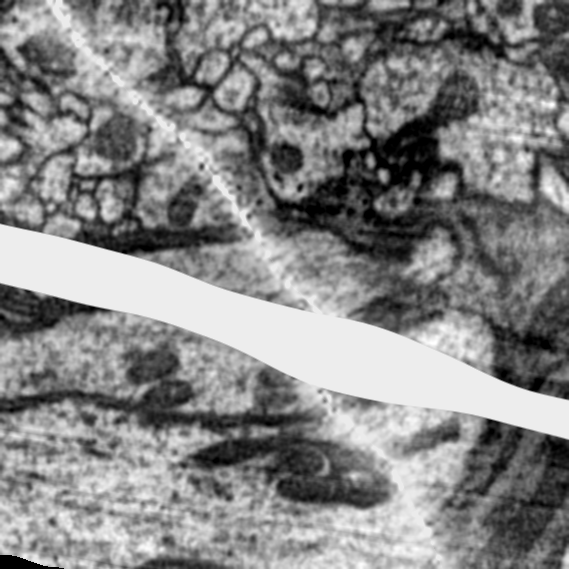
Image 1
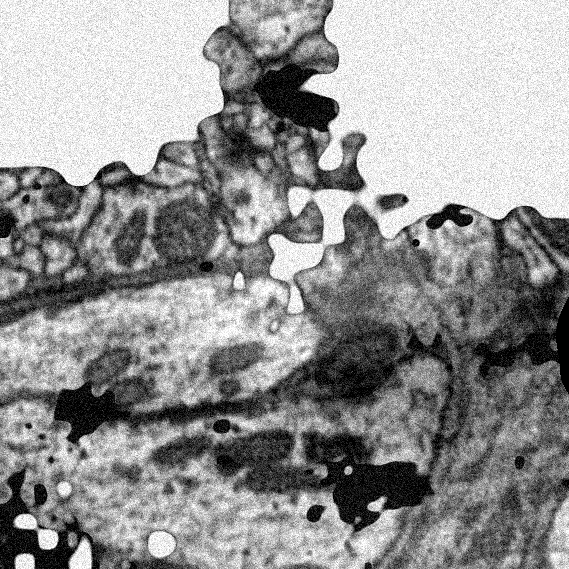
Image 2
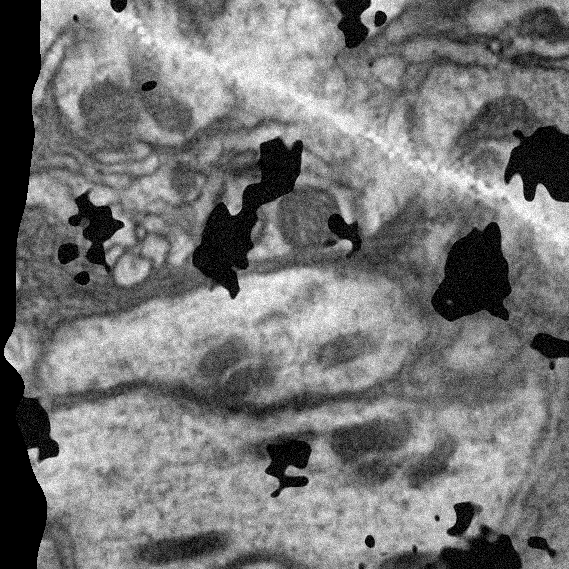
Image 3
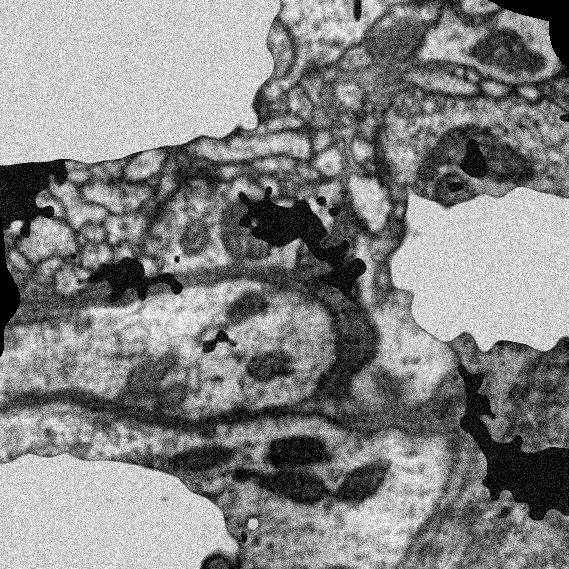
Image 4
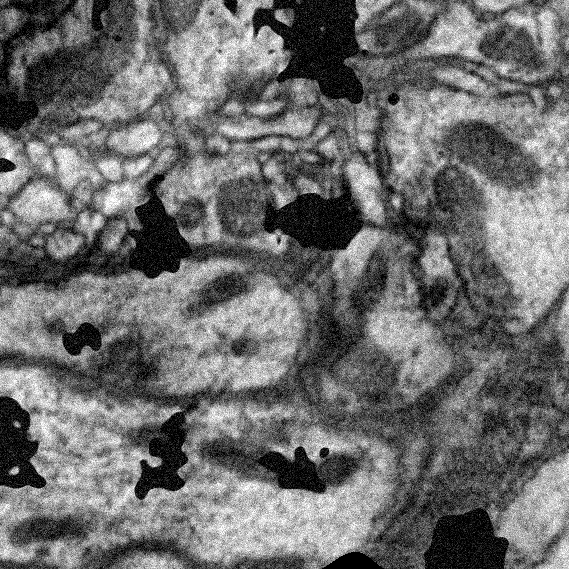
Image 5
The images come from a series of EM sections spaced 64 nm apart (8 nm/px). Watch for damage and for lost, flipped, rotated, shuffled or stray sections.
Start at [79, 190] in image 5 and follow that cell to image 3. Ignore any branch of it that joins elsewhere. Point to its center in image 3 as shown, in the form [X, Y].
[153, 224]

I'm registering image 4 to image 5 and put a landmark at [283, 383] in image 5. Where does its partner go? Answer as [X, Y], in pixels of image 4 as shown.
[300, 401]

